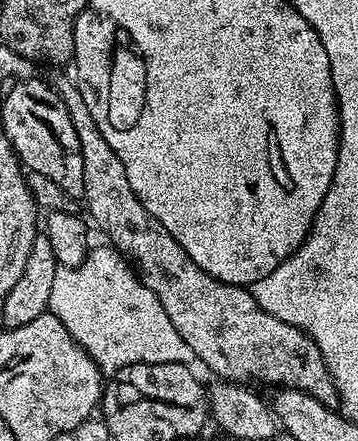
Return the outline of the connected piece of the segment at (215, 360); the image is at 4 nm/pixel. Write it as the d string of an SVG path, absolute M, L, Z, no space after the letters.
M69 74L67 75L68 76L56 76L55 79L52 79L52 86L54 90L58 92L58 96L64 101L64 105L68 109L68 117L72 117L72 125L76 129L76 138L80 140L80 153L84 157L84 193L82 194L82 199L84 200L84 204L86 203L87 209L90 210L91 216L89 215L89 218L92 220L92 223L92 218L94 218L95 225L98 226L100 230L106 231L107 237L111 239L107 240L109 240L117 250L121 251L123 256L128 257L131 264L138 263L136 271L142 280L142 284L144 284L148 289L152 289L152 293L156 293L156 297L160 301L160 305L164 309L164 313L168 313L168 321L172 321L172 325L176 328L176 333L180 333L180 337L184 337L184 341L188 341L188 349L190 350L191 356L199 359L199 361L202 362L212 374L214 374L214 377L217 377L219 380L233 381L238 385L246 385L250 383L248 378L246 378L246 375L262 375L262 371L270 371L270 379L290 379L290 383L298 383L295 388L297 391L308 393L312 397L322 395L322 400L326 399L325 403L323 403L324 405L337 408L340 400L338 397L338 390L334 384L334 379L330 375L330 371L326 368L326 362L322 359L320 349L313 341L311 341L309 335L307 335L306 332L301 331L299 327L293 327L284 321L280 321L276 317L272 317L268 313L264 313L260 309L260 305L253 297L251 297L247 288L233 287L230 283L222 283L216 277L212 277L208 273L204 273L204 269L200 269L200 265L196 265L196 261L192 261L188 257L188 253L184 253L184 249L176 241L176 237L172 237L172 233L168 233L168 229L164 229L164 225L155 215L148 213L148 209L144 209L144 205L136 197L134 190L128 185L128 173L124 173L124 165L120 165L120 157L116 157L116 153L112 149L112 145L108 145L108 141L104 141L104 133L100 133L100 129L96 129L96 121L92 121L92 109L90 108L90 104L84 101L84 97L80 93L77 82L75 82Z

